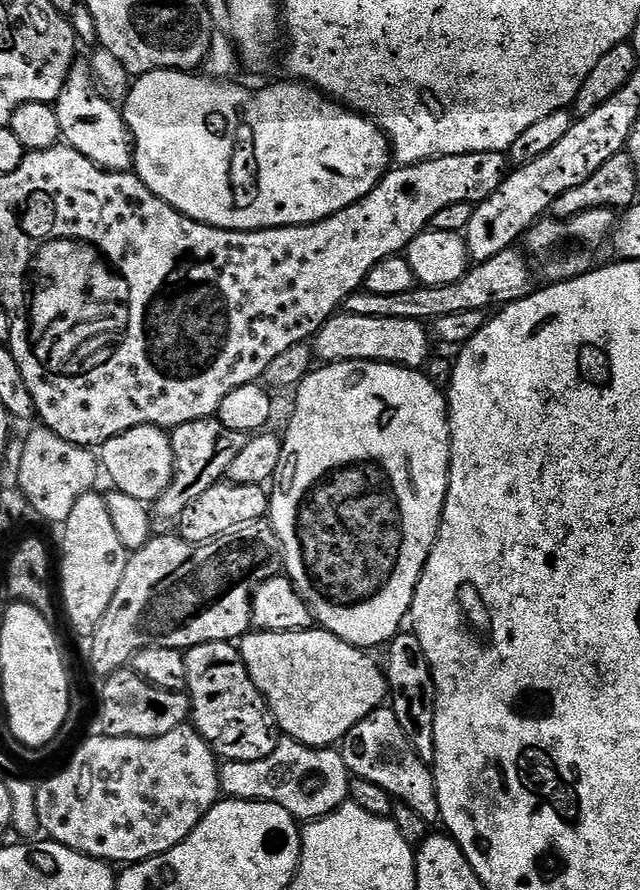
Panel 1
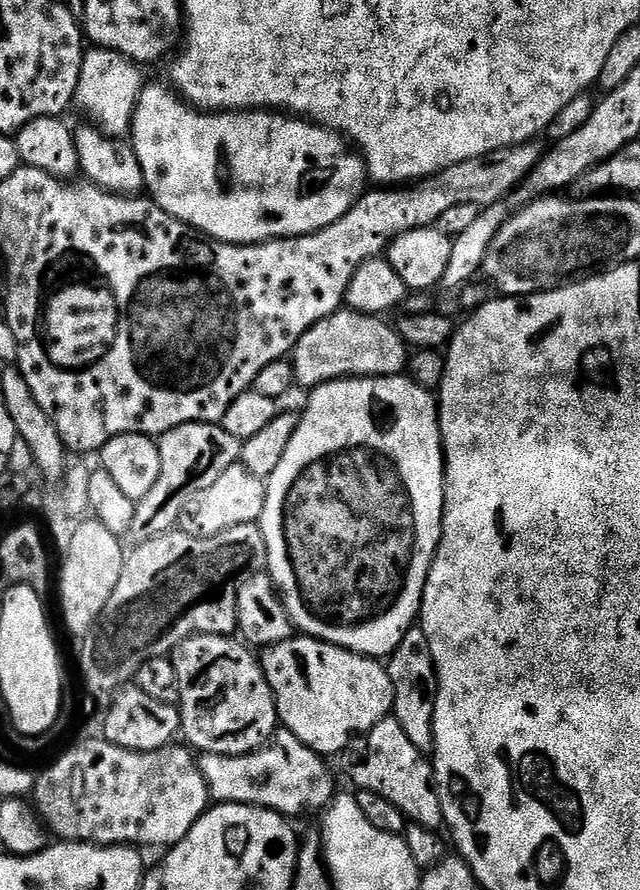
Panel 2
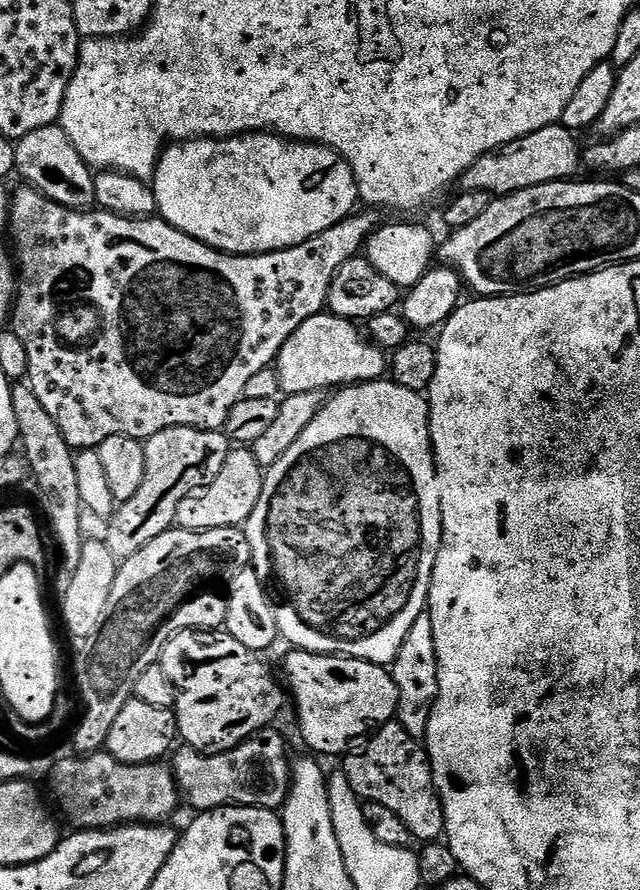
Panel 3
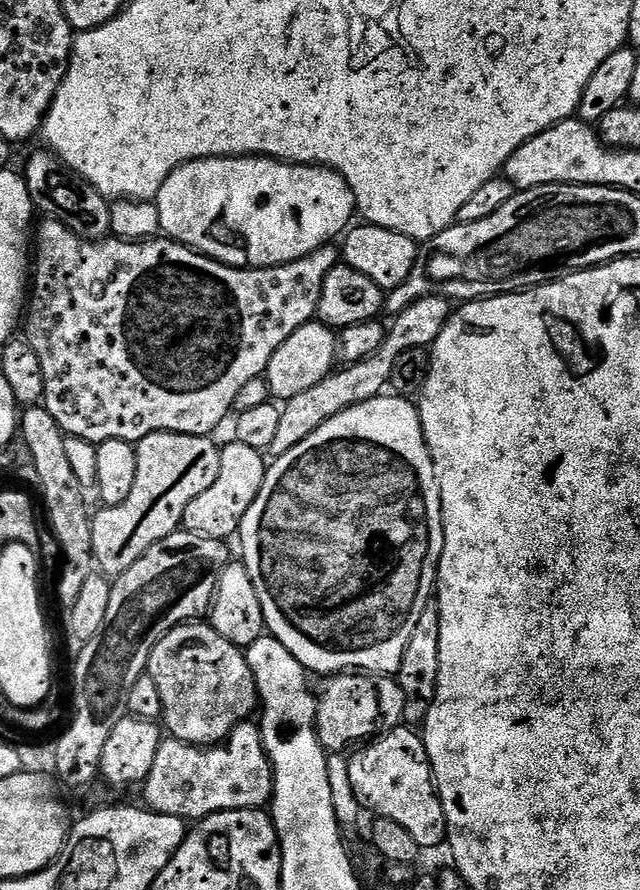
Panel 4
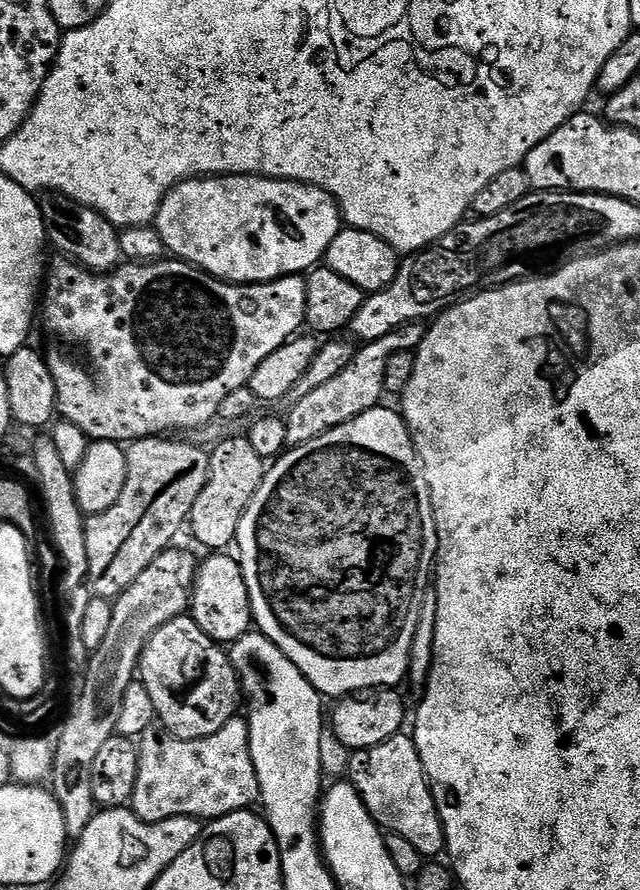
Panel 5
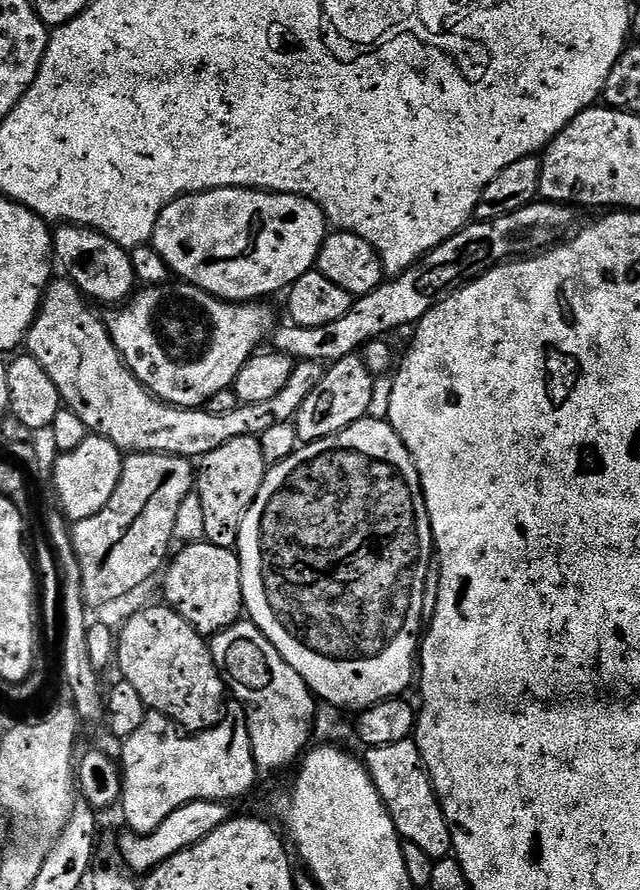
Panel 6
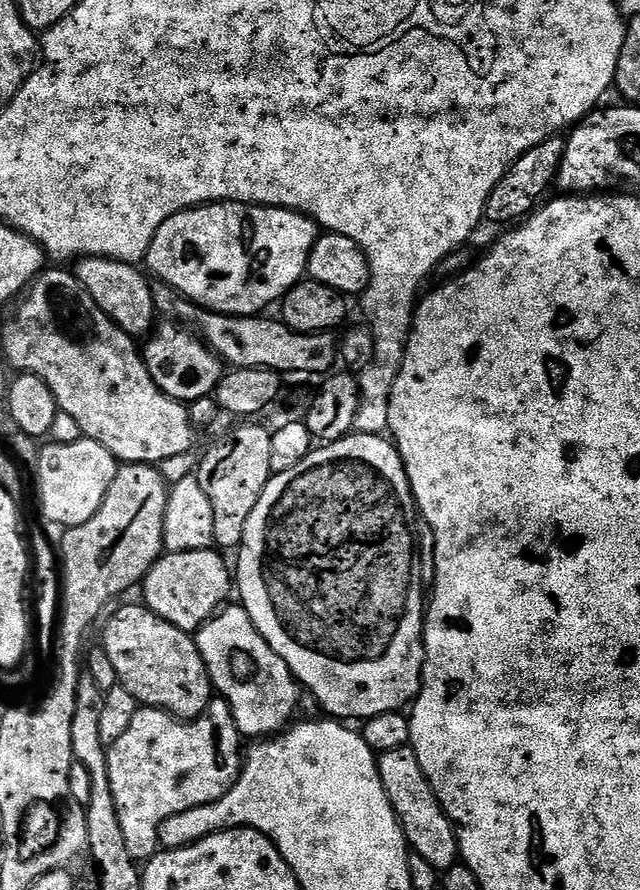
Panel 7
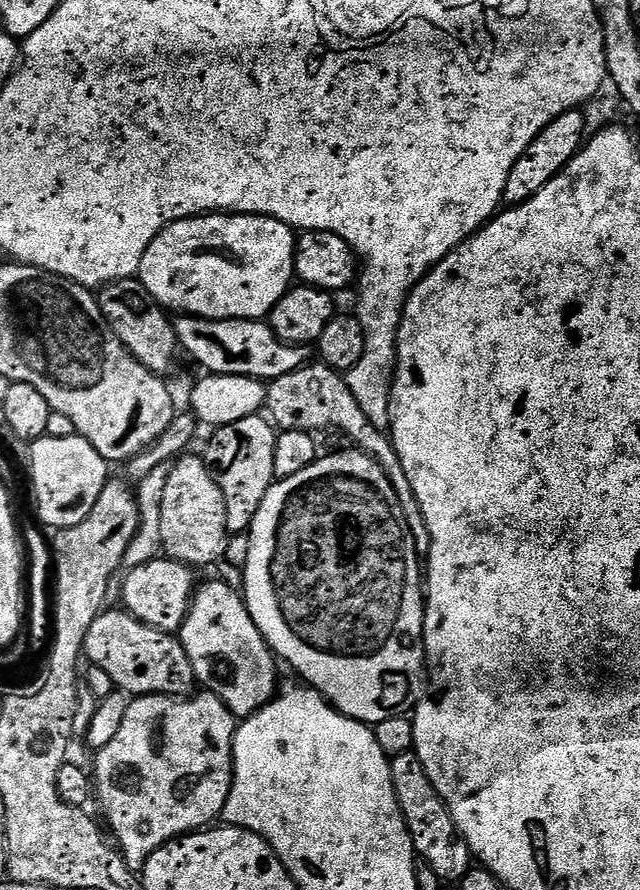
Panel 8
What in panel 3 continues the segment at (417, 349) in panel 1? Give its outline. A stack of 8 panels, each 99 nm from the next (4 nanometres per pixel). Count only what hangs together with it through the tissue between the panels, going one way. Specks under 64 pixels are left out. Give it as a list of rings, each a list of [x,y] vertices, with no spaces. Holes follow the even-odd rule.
[[[325,310],[314,318],[306,318],[306,322],[286,338],[286,346],[282,346],[276,356],[274,367],[281,393],[293,396],[379,380],[389,371],[390,360],[384,349],[365,335],[359,323]]]

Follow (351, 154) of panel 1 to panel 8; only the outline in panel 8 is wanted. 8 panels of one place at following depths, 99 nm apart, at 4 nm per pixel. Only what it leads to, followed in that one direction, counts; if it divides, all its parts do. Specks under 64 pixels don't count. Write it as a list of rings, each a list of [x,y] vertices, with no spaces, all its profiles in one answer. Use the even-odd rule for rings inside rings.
[[[205,214],[202,216],[191,216],[185,220],[175,220],[173,224],[167,224],[159,234],[150,242],[146,254],[142,254],[138,279],[148,291],[159,302],[161,308],[172,314],[183,314],[185,316],[201,316],[207,320],[264,320],[272,307],[288,293],[293,287],[294,273],[296,271],[296,241],[297,233],[286,222],[275,220],[269,216],[242,216],[239,214]]]

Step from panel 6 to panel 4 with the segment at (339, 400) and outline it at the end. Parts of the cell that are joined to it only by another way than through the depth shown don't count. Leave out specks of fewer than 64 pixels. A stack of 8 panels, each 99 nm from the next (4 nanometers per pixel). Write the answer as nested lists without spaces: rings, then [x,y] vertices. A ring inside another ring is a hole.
[[[439,294],[414,302],[396,315],[393,323],[396,325],[391,325],[382,346],[378,346],[378,354],[357,364],[341,367],[333,371],[331,376],[322,378],[318,386],[310,386],[310,390],[302,394],[294,394],[294,398],[283,401],[278,418],[278,430],[270,449],[271,455],[278,457],[286,454],[286,450],[294,450],[294,446],[298,446],[298,442],[306,442],[306,438],[310,438],[310,434],[314,434],[314,430],[318,430],[322,422],[342,414],[342,410],[350,406],[358,406],[381,395],[390,385],[390,374],[399,356],[406,354],[406,350],[427,349],[436,341],[438,334],[442,334],[449,315],[449,301]]]

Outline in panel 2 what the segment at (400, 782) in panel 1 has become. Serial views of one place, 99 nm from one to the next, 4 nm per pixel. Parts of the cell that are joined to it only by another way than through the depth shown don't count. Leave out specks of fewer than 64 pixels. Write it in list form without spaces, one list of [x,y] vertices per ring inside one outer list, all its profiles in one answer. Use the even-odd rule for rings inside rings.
[[[395,715],[378,722],[378,726],[371,728],[355,748],[356,752],[345,751],[342,759],[349,778],[357,784],[355,787],[359,791],[382,794],[382,798],[386,798],[386,802],[394,802],[411,823],[433,830],[444,824],[442,802],[434,783],[433,761],[420,752],[410,738],[406,738],[406,730],[402,730]]]

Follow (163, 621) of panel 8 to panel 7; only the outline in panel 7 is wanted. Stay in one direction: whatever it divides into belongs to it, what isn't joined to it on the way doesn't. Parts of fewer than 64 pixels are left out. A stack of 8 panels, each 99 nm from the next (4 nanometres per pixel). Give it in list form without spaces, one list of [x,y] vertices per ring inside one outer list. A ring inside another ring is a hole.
[[[215,547],[192,549],[189,552],[165,551],[156,565],[144,575],[143,603],[158,618],[173,624],[189,634],[200,631],[217,612],[225,607],[224,599],[234,588],[234,572]]]

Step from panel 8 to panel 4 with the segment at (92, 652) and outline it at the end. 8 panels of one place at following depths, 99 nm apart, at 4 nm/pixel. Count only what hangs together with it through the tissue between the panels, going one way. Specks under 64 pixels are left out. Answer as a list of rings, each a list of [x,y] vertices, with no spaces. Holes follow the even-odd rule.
[[[189,622],[179,624],[177,628],[172,628],[162,639],[154,646],[154,650],[148,659],[148,671],[146,673],[150,678],[154,678],[154,686],[158,686],[158,694],[162,694],[162,724],[169,737],[181,740],[184,744],[194,744],[197,746],[215,746],[228,739],[228,735],[249,719],[248,716],[257,711],[258,697],[256,694],[256,680],[252,677],[252,671],[248,665],[247,655],[232,641],[227,640],[222,634],[218,634],[216,629],[208,622]]]

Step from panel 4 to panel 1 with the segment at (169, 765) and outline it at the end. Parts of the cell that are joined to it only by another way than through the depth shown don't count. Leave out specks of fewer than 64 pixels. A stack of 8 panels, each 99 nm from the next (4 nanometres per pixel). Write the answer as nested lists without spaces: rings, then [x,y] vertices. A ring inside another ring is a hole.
[[[291,738],[279,741],[274,754],[258,758],[258,762],[221,763],[220,786],[225,797],[233,800],[265,800],[282,806],[297,821],[311,822],[329,816],[349,799],[350,773],[335,747],[311,748]]]

